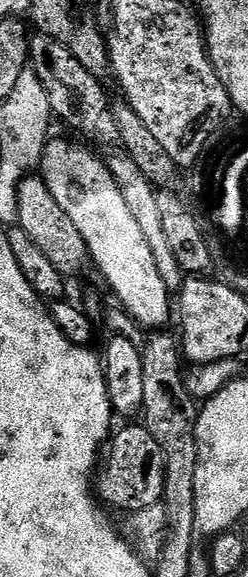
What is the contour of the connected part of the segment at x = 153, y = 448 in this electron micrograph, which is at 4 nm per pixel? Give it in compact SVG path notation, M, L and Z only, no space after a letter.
M143 424L132 425L111 438L109 449L106 465L96 481L99 500L109 508L124 509L127 513L151 508L161 502L167 459L151 432Z

